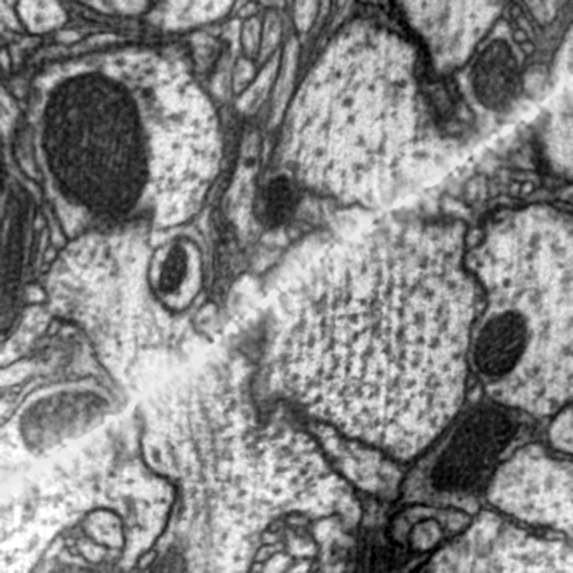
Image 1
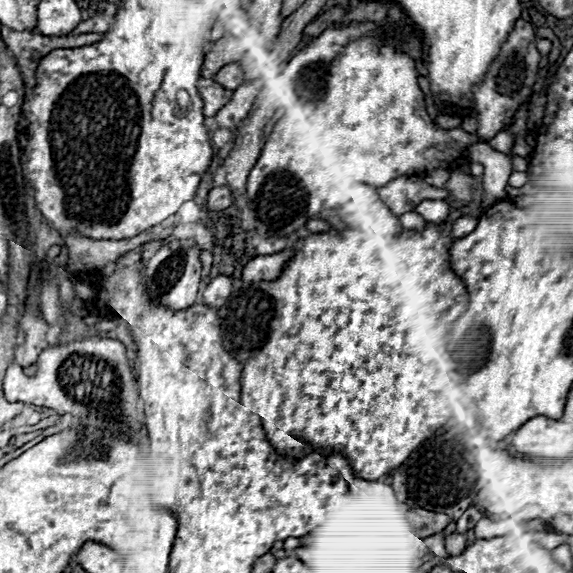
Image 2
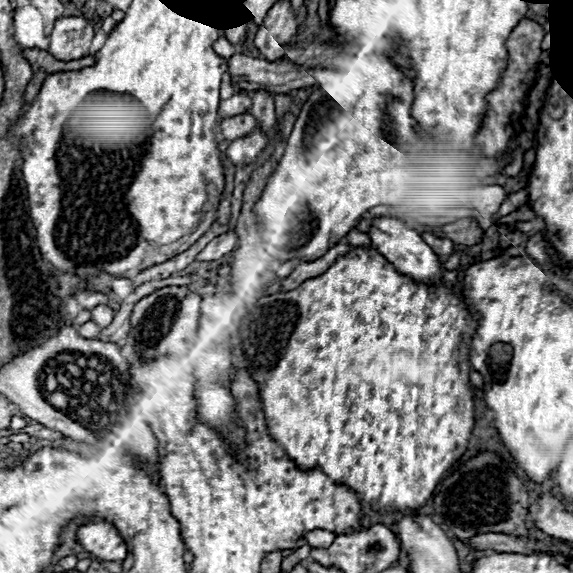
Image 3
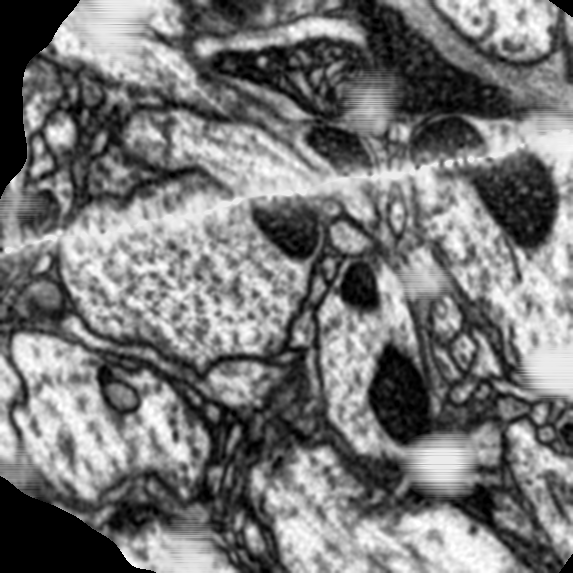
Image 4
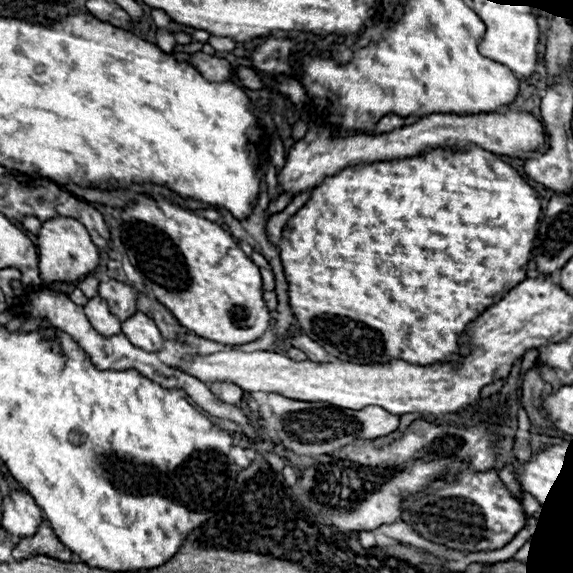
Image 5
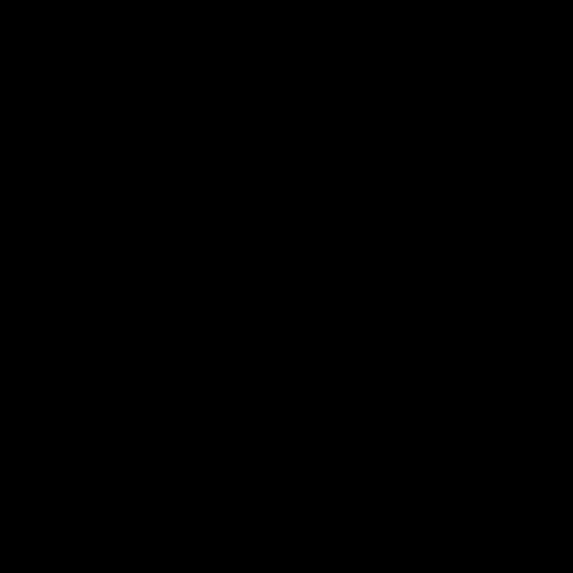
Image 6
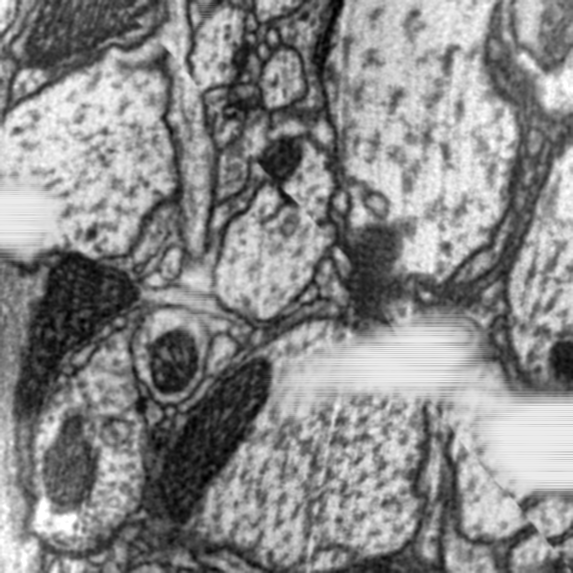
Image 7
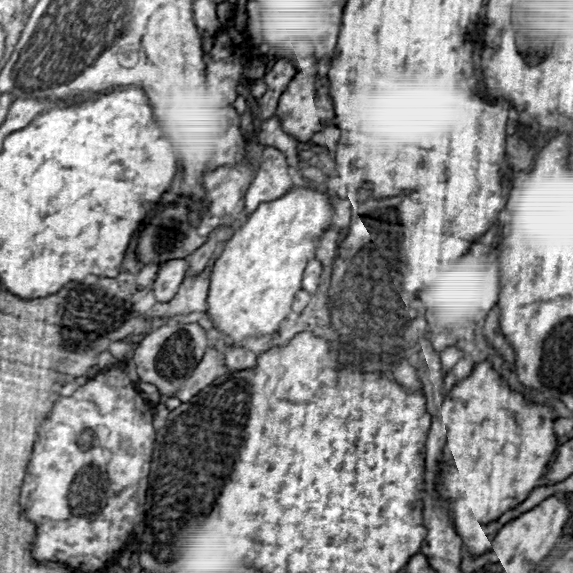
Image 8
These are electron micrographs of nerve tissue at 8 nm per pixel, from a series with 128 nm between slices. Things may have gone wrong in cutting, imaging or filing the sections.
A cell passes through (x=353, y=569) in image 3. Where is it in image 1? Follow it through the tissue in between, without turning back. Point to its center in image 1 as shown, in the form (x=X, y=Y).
(x=303, y=549)

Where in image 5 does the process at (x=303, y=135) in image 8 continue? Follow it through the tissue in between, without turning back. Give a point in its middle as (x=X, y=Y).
(x=67, y=250)

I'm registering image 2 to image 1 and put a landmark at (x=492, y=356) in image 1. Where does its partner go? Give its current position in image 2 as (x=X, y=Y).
(x=469, y=353)

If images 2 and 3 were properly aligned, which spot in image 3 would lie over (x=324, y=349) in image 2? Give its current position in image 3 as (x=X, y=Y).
(x=350, y=346)

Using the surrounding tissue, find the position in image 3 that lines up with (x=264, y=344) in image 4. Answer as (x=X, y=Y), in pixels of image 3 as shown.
(x=380, y=276)

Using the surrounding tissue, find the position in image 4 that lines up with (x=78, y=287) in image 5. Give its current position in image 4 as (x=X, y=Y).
(x=482, y=391)

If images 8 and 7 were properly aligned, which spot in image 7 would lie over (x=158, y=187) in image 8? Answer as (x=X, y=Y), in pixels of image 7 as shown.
(x=160, y=173)

